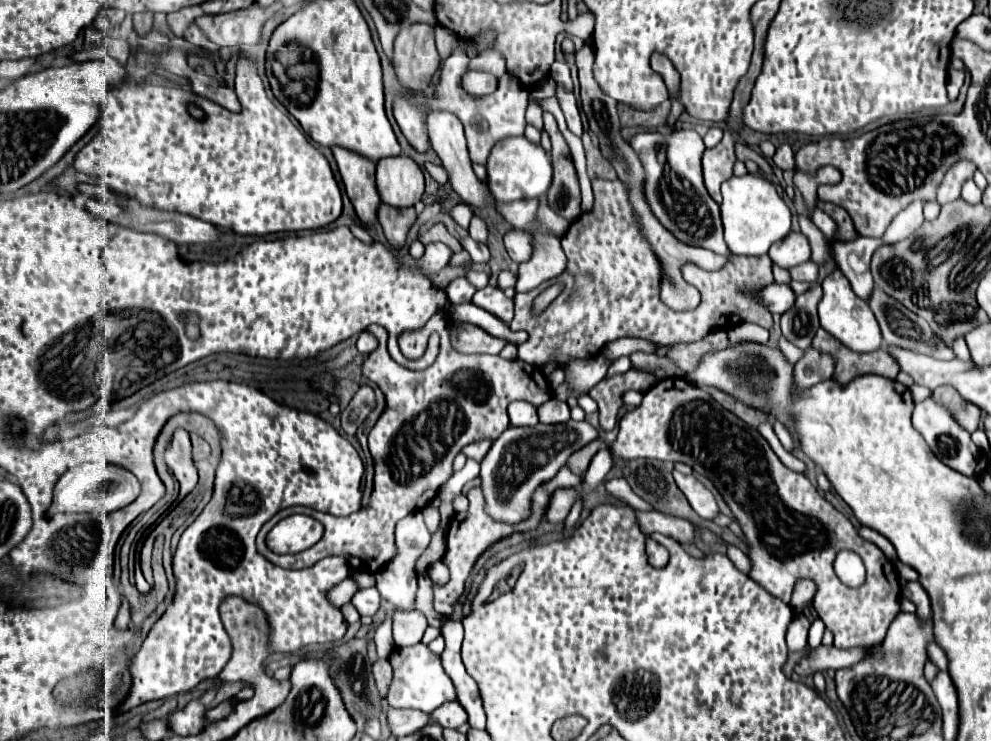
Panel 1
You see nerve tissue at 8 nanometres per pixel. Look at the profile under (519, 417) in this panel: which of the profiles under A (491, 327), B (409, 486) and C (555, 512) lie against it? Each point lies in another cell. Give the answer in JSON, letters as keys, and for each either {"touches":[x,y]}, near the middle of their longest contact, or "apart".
{"A":"apart","B":{"touches":[515,400]},"C":"apart"}

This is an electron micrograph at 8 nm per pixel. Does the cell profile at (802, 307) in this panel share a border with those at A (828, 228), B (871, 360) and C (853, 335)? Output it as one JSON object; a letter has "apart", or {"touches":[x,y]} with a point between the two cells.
{"A":"apart","B":{"touches":[813,336]},"C":{"touches":[817,307]}}

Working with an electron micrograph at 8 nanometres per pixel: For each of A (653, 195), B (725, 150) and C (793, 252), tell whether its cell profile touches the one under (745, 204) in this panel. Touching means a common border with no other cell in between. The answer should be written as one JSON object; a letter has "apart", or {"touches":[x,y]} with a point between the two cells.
{"A":{"touches":[723,230]},"B":{"touches":[720,189]},"C":{"touches":[778,240]}}

